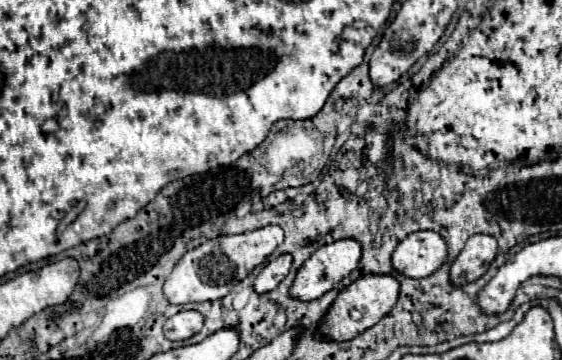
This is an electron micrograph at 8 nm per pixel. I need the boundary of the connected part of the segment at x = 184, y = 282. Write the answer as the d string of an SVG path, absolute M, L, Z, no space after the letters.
M265 226L251 232L235 234L235 236L219 236L215 240L207 240L201 246L189 250L173 268L173 272L165 280L165 296L173 304L187 302L205 302L219 300L231 292L231 286L241 282L253 268L263 264L263 260L283 242L283 230L279 226Z

